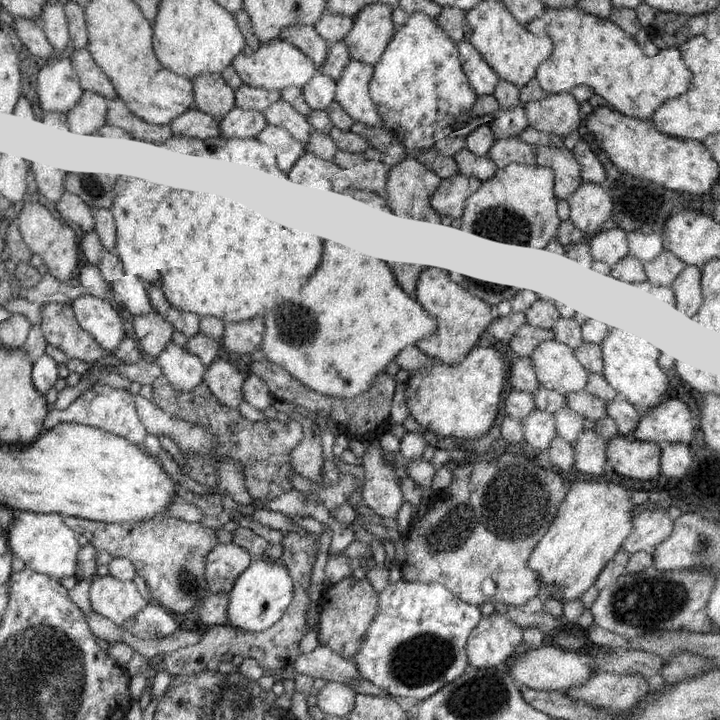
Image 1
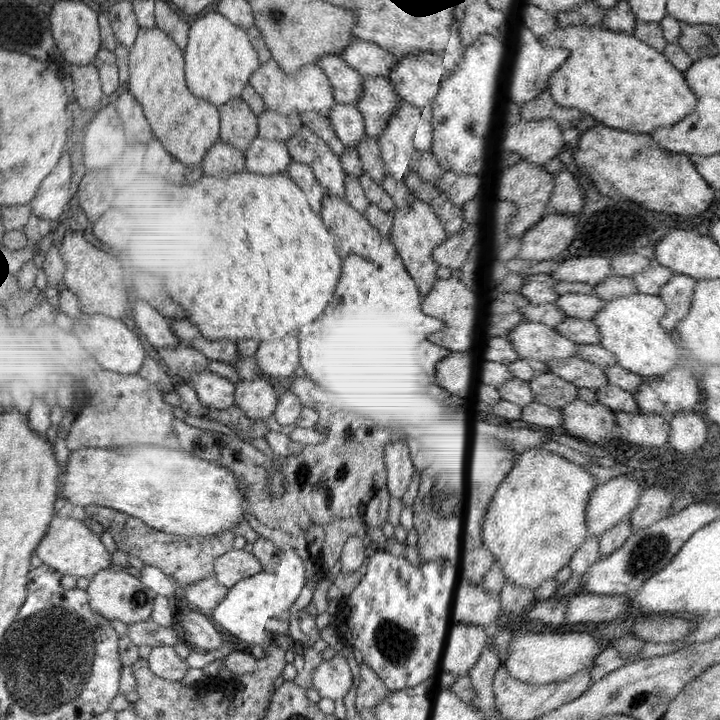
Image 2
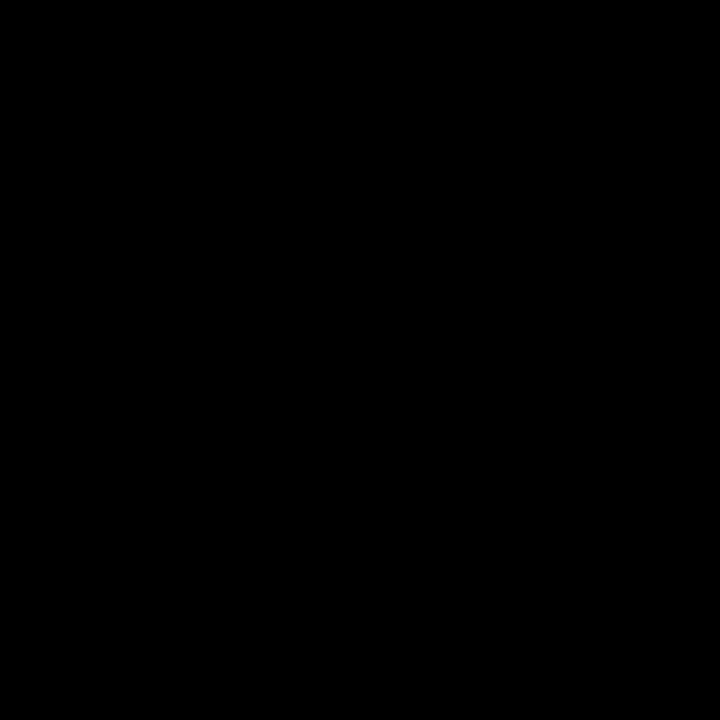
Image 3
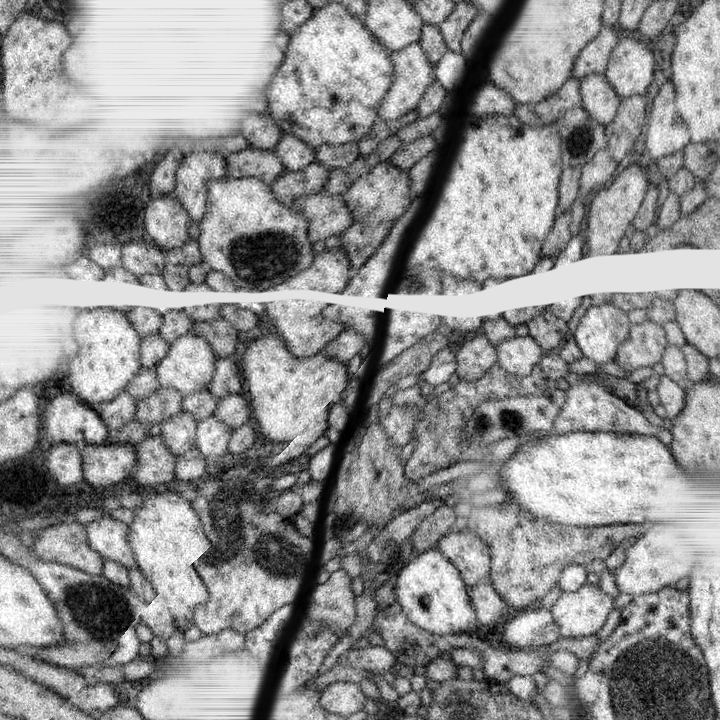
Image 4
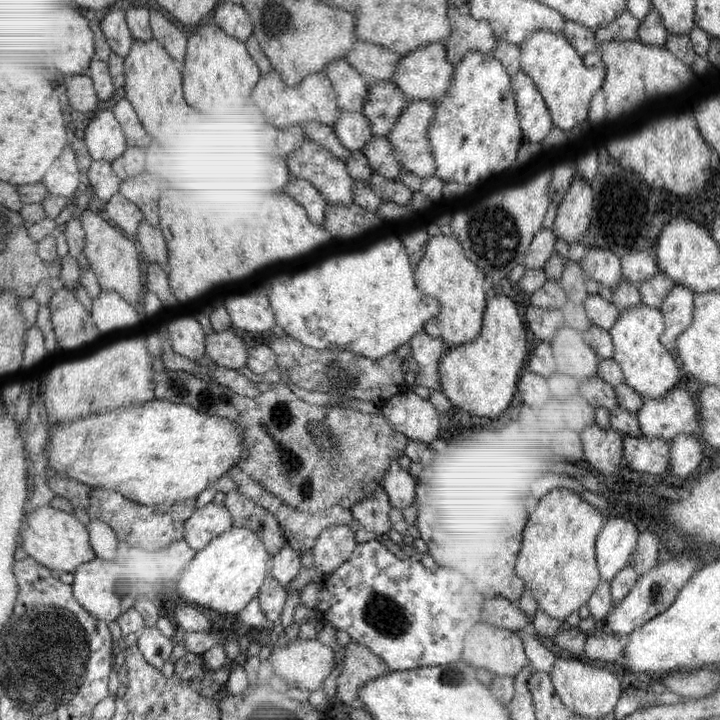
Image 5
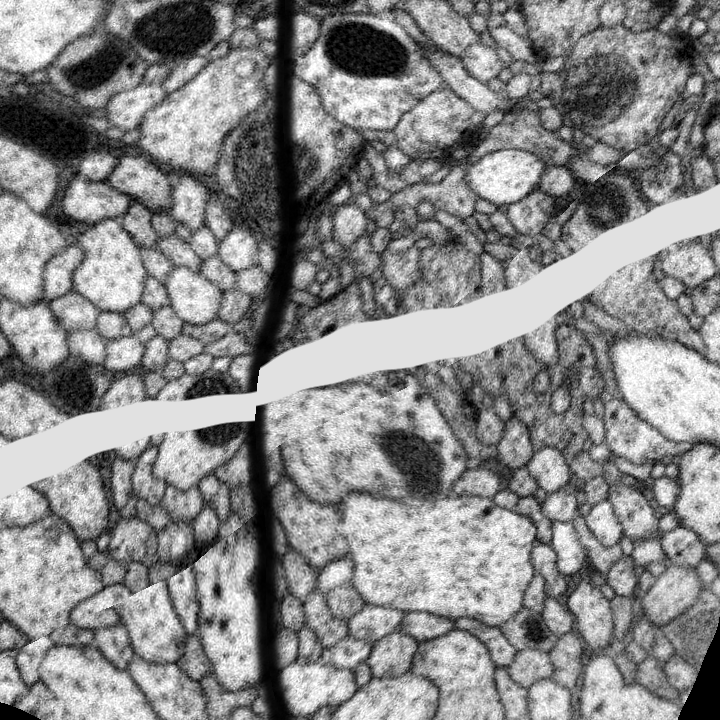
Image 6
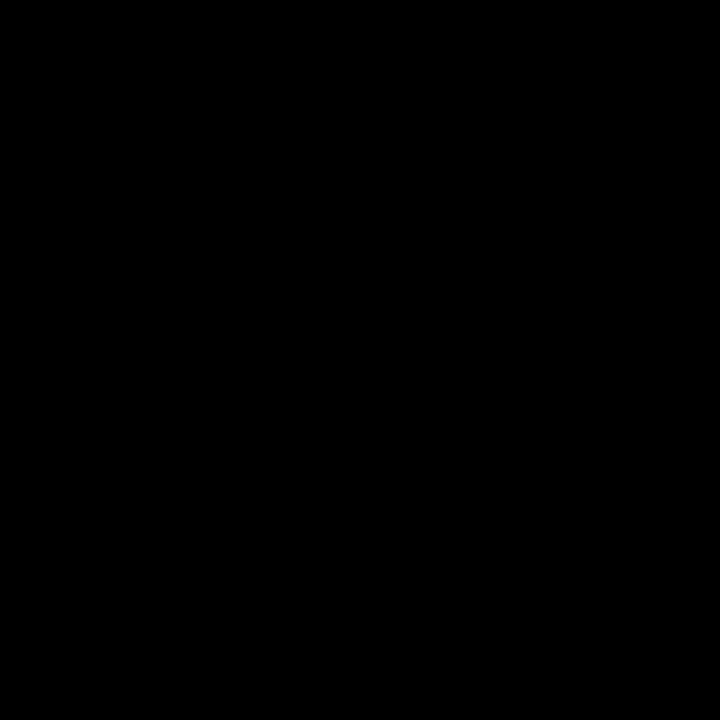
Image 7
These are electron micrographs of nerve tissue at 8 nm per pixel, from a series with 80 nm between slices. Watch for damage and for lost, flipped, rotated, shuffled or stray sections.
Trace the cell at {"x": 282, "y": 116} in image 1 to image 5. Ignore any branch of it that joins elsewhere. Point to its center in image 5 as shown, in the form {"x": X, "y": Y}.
{"x": 333, "y": 177}

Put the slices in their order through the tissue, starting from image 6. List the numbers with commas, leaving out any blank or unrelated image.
6, 1, 4, 2, 5

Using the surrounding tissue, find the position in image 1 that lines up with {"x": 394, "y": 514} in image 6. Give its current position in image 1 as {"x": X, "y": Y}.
{"x": 284, "y": 260}

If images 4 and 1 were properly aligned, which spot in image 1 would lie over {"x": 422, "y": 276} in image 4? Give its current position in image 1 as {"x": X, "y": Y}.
{"x": 288, "y": 318}

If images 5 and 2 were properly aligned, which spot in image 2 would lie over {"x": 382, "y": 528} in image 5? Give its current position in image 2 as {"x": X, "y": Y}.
{"x": 387, "y": 531}

